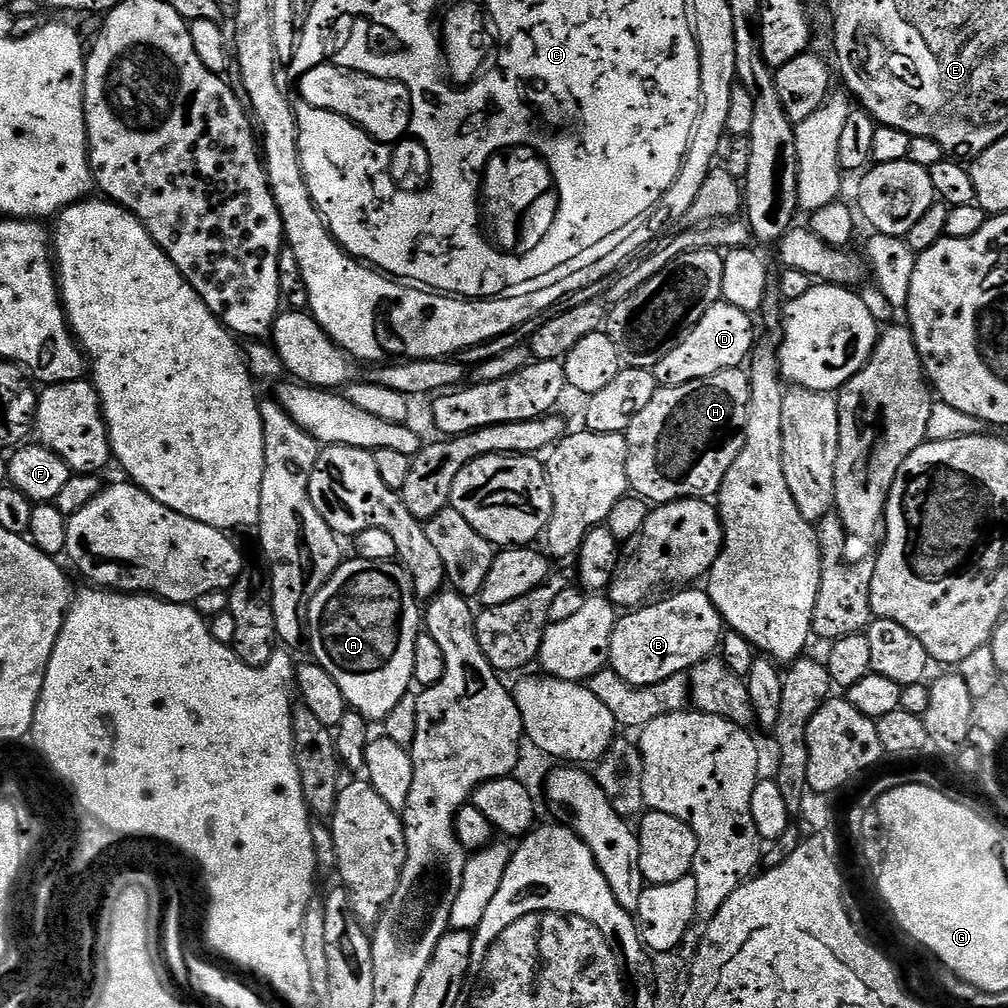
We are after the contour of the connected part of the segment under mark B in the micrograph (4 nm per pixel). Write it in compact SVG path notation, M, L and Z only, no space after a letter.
M688 586L683 590L676 590L673 596L660 600L657 604L645 603L627 614L621 615L616 622L616 629L610 638L608 664L630 686L641 688L662 682L679 672L687 673L698 662L707 660L719 649L722 633L726 625L721 620L714 602L709 598L707 591Z

